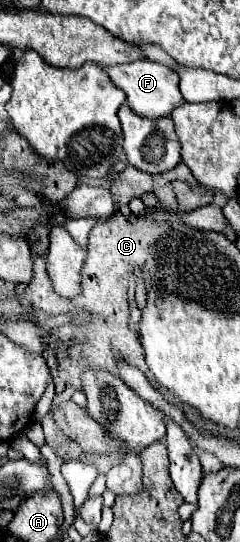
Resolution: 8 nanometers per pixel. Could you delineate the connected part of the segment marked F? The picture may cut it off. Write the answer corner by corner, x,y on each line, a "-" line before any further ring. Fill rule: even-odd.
139,59
127,65
113,65
113,67
103,67
103,71
109,75
111,83
115,83
119,89
125,91
127,95
127,105
149,119
157,119
163,115
171,115
175,105
183,103
183,97
179,93
179,77
165,67
163,63
153,63
147,59

